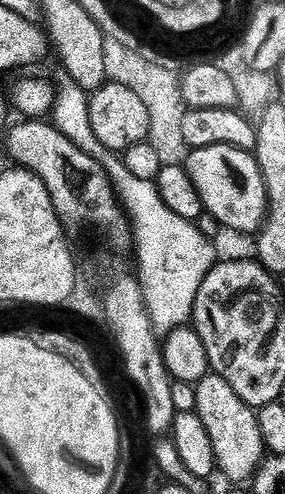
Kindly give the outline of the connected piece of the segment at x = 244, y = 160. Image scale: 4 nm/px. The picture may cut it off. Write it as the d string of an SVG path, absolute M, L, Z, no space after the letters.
M209 146L197 148L190 153L191 157L185 160L187 173L193 178L193 186L197 186L197 194L201 194L204 209L219 220L224 228L255 234L262 229L267 218L267 187L261 178L259 164L255 161L251 152L242 152L240 148L221 146Z

